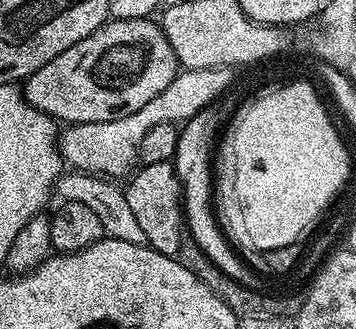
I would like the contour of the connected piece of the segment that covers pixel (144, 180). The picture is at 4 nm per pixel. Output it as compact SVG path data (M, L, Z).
M163 160L143 165L139 170L141 172L137 171L124 188L126 202L130 202L130 210L140 223L142 234L146 234L148 247L167 256L179 257L186 225L185 205L182 203L181 184L176 176L175 166L172 162Z

